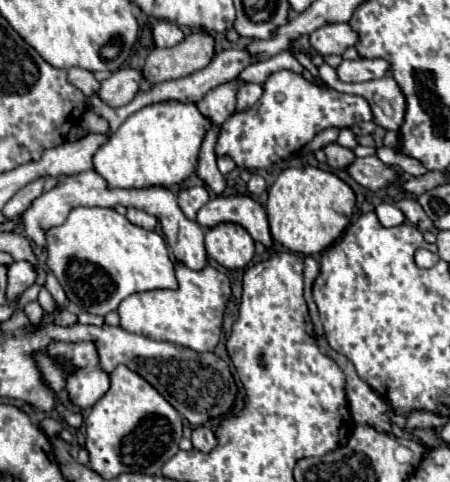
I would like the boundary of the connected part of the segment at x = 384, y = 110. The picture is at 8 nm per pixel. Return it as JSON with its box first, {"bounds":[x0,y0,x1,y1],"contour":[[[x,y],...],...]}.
{"bounds":[319,63,405,131],"contour":[[[327,63],[319,67],[319,75],[335,91],[363,97],[373,111],[375,125],[383,129],[399,131],[399,125],[403,123],[403,113],[405,113],[405,101],[403,101],[403,93],[399,93],[399,87],[389,75],[383,79],[371,79],[365,83],[341,83],[335,77],[333,67],[329,67]]]}

